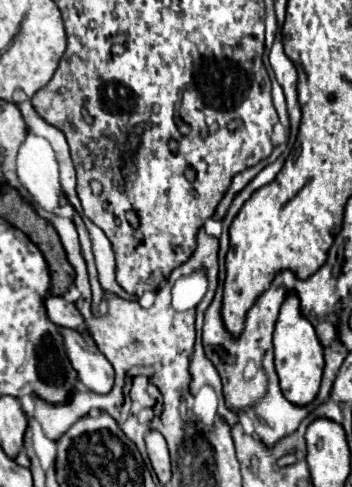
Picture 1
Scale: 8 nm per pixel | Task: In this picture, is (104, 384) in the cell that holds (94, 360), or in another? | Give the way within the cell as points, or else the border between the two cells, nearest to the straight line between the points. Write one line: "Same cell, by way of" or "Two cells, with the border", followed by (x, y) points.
Same cell, by way of (99, 372)

